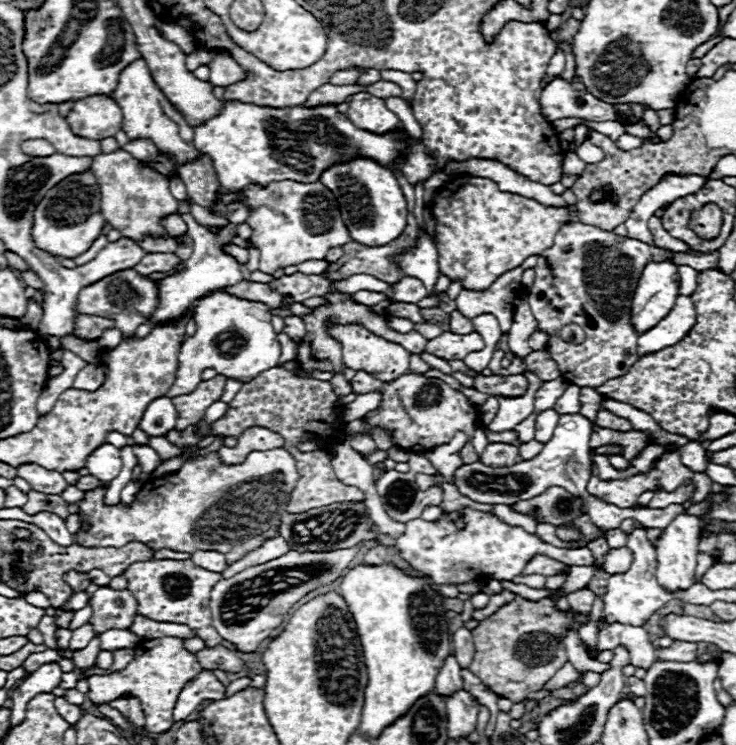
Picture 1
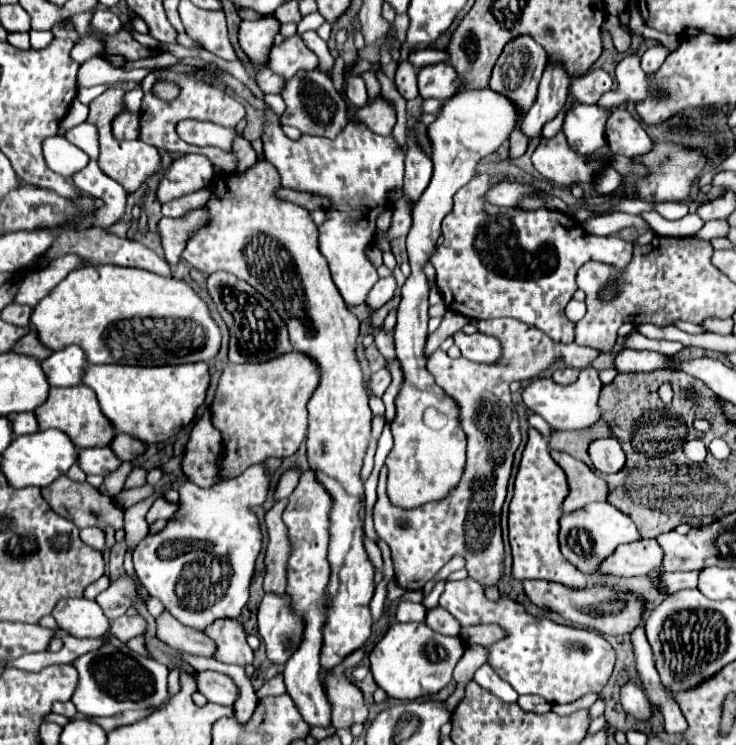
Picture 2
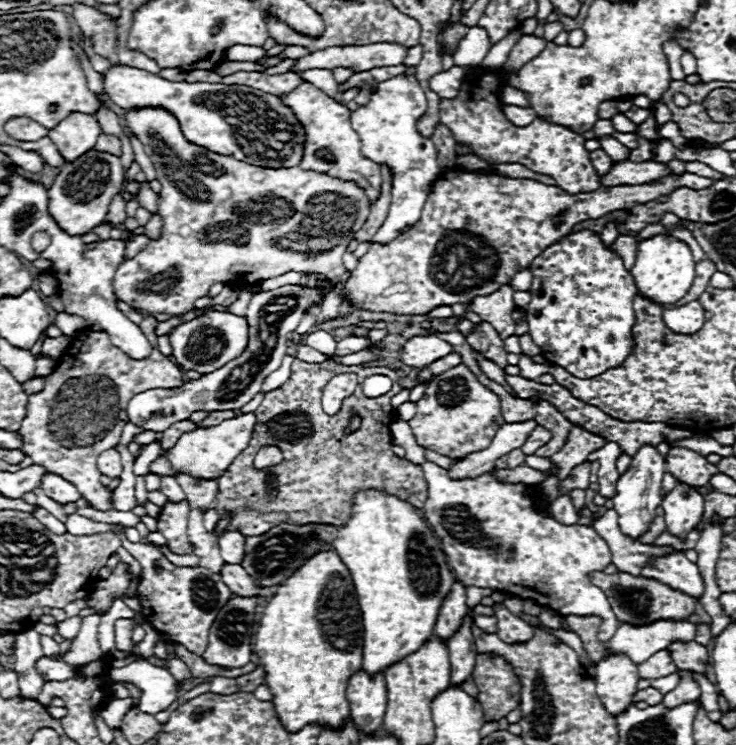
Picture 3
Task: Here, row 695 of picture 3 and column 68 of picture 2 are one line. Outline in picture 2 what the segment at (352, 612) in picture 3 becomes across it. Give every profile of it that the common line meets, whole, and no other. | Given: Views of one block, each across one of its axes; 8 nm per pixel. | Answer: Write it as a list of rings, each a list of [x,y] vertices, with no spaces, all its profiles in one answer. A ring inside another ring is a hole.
[[[108,264],[80,266],[68,272],[68,276],[44,296],[30,318],[38,340],[58,352],[70,344],[84,350],[90,364],[184,364],[204,362],[216,356],[220,350],[220,330],[208,314],[208,306],[200,300],[192,286],[174,278],[162,278],[140,268],[122,268]]]

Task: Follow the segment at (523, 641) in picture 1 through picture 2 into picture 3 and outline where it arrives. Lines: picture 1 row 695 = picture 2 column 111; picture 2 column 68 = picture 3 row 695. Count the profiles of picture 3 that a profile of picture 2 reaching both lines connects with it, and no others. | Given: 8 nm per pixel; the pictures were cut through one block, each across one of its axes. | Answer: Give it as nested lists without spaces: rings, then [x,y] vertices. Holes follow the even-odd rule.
[[[478,654],[472,674],[480,694],[478,700],[484,708],[484,720],[500,720],[520,704],[522,682],[514,674],[510,662],[496,654]]]

